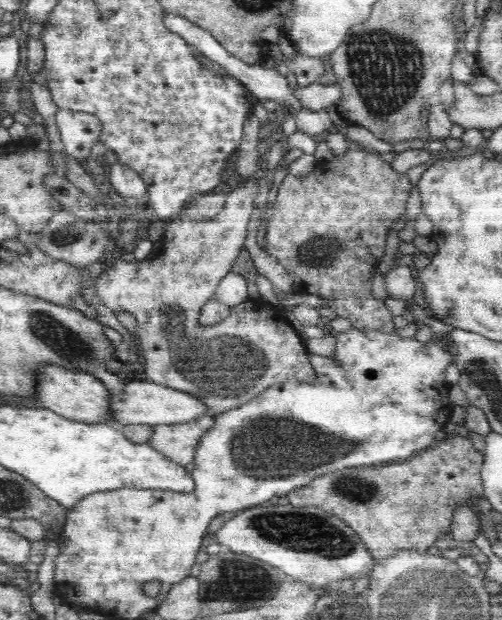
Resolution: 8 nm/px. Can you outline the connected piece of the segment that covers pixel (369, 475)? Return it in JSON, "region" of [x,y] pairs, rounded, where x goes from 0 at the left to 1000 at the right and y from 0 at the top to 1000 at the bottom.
{"region":[[[902,698],[886,710],[871,713],[865,719],[839,726],[837,731],[807,739],[805,744],[777,747],[777,752],[713,755],[713,758],[669,758],[665,765],[649,765],[649,771],[624,771],[624,776],[606,784],[606,787],[590,789],[584,790],[584,794],[574,795],[570,806],[574,806],[582,816],[627,816],[679,835],[709,861],[713,861],[717,869],[721,869],[721,876],[725,876],[725,882],[733,885],[737,894],[745,895],[749,903],[759,905],[769,898],[783,897],[793,887],[829,887],[833,892],[849,892],[861,882],[861,877],[865,877],[865,871],[873,871],[875,868],[880,868],[884,861],[892,861],[892,848],[896,848],[896,842],[900,842],[900,826],[904,826],[904,819],[908,819],[916,810],[928,810],[940,797],[948,797],[948,800],[964,800],[966,794],[956,768],[962,739],[964,734],[948,726],[936,708]]]}

